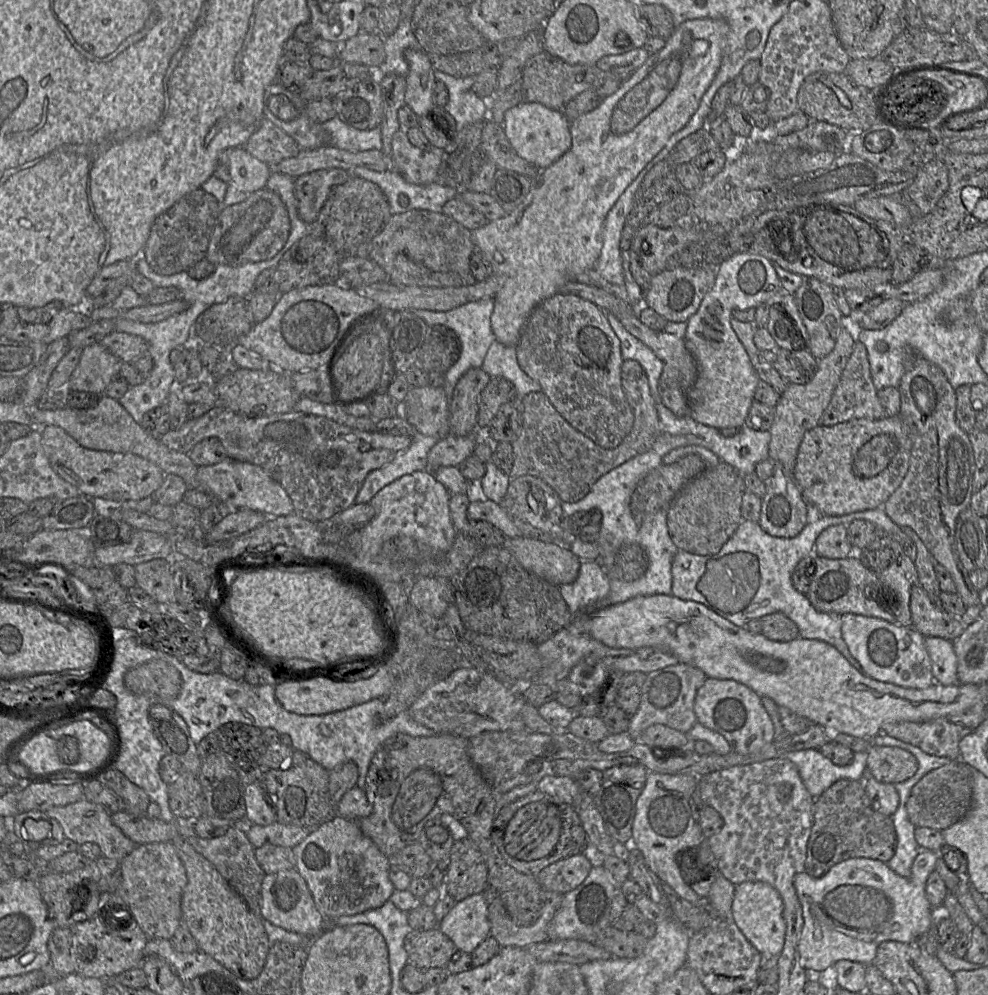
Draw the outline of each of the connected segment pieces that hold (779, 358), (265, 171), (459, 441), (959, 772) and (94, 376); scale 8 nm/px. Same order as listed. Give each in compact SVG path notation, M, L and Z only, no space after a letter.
M777 348L774 368L787 383L806 384L818 369L818 360L809 350L789 351Z
M233 147L224 151L227 151L229 156L230 183L247 193L266 187L272 167L253 157L244 147Z
M452 434L437 441L427 457L427 470L439 467L458 466L473 455L477 435L455 436Z
M952 760L950 763L931 770L912 788L906 809L909 820L917 827L927 827L944 831L960 821L972 805L972 773L971 766L962 760Z
M99 342L84 347L68 389L104 394L111 381L119 376L121 362Z

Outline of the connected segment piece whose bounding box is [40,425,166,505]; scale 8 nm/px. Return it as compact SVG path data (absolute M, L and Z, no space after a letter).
M55 425L40 428L42 447L53 470L65 481L76 486L80 493L93 500L101 500L104 505L112 503L135 503L151 496L163 483L165 473L151 461L132 453L91 450L81 446L64 429Z

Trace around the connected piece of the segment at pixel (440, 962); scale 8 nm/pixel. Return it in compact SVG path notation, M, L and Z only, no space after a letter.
M438 927L423 931L412 930L405 937L404 946L409 962L423 971L446 967L458 950Z

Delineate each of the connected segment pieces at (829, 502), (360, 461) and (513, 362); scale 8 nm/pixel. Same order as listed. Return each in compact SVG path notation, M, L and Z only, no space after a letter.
M899 415L887 416L883 419L851 419L846 422L838 423L833 426L823 426L821 424L808 430L800 443L793 476L802 492L803 498L809 506L816 507L822 514L827 516L843 516L851 513L873 510L882 507L890 496L901 485L904 477L909 469L909 461L911 456L912 441L910 439L908 429Z
M222 405L211 407L198 418L188 418L181 427L169 430L159 439L170 449L188 454L197 443L211 437L219 439L226 450L227 458L261 467L285 489L292 500L293 513L314 523L326 521L352 506L366 476L393 461L396 455L406 450L412 442L409 436L360 431L324 416L291 411L267 417L247 417Z
M497 340L493 341L481 368L490 377L503 377L510 381L520 400L528 393L541 391L540 384L520 368L517 362L516 346L506 346Z

